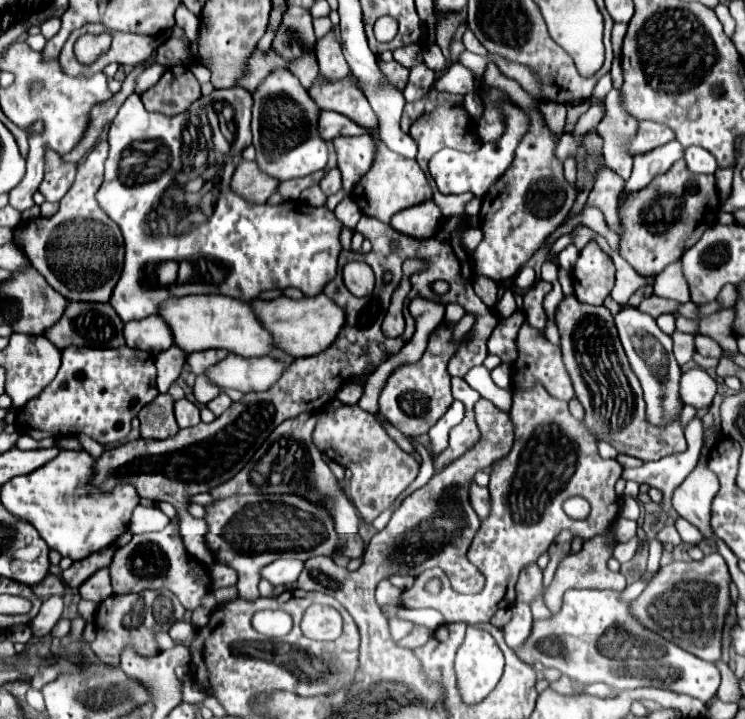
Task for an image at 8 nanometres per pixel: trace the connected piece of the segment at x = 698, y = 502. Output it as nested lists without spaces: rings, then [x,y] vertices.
[[[704,462],[688,474],[688,478],[676,488],[672,496],[674,510],[684,520],[694,524],[702,532],[704,540],[710,540],[714,536],[710,528],[710,504],[716,492],[718,478],[714,478],[712,470]]]

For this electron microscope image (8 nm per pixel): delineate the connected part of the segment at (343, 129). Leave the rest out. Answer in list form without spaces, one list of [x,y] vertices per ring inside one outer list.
[[[322,110],[318,116],[318,132],[322,132],[322,138],[330,140],[336,136],[358,136],[358,134],[368,134],[366,128],[358,126],[350,118],[338,114],[338,112],[328,112]]]

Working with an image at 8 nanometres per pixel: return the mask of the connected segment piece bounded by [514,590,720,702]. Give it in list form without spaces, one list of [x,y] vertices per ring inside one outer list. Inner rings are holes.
[[[568,590],[564,594],[562,610],[554,614],[550,620],[534,620],[530,636],[520,646],[516,646],[514,652],[518,652],[518,658],[522,658],[522,662],[530,666],[534,666],[536,662],[542,662],[544,666],[556,668],[564,676],[580,684],[602,682],[612,686],[618,692],[640,688],[640,686],[654,686],[654,688],[668,688],[674,692],[682,692],[702,702],[708,702],[716,694],[720,684],[718,668],[712,662],[700,660],[694,654],[680,650],[672,642],[664,640],[662,636],[638,624],[630,614],[628,602],[620,602],[618,596],[620,594],[612,590]]]

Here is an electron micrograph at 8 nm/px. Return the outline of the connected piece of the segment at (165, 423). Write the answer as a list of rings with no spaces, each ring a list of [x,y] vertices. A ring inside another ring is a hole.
[[[158,394],[154,402],[142,408],[138,420],[140,420],[142,438],[164,440],[180,430],[174,420],[174,400],[170,394]]]

